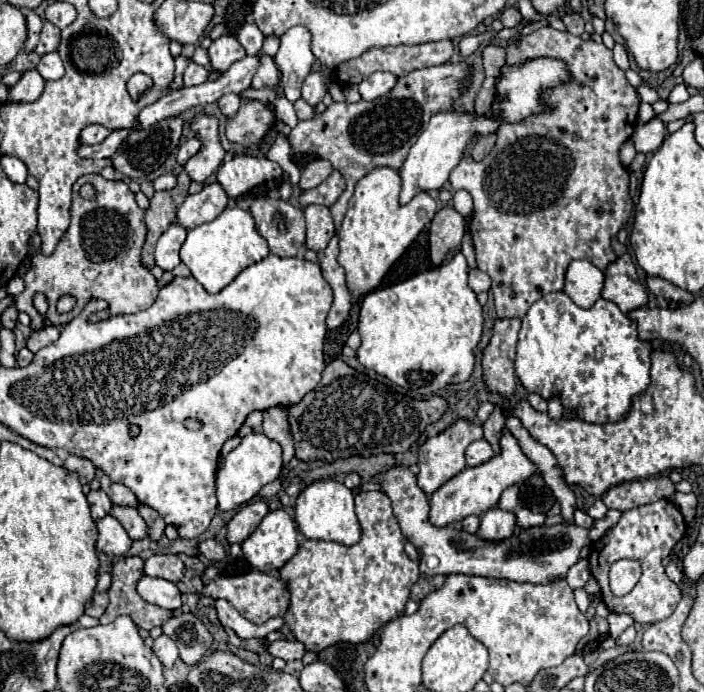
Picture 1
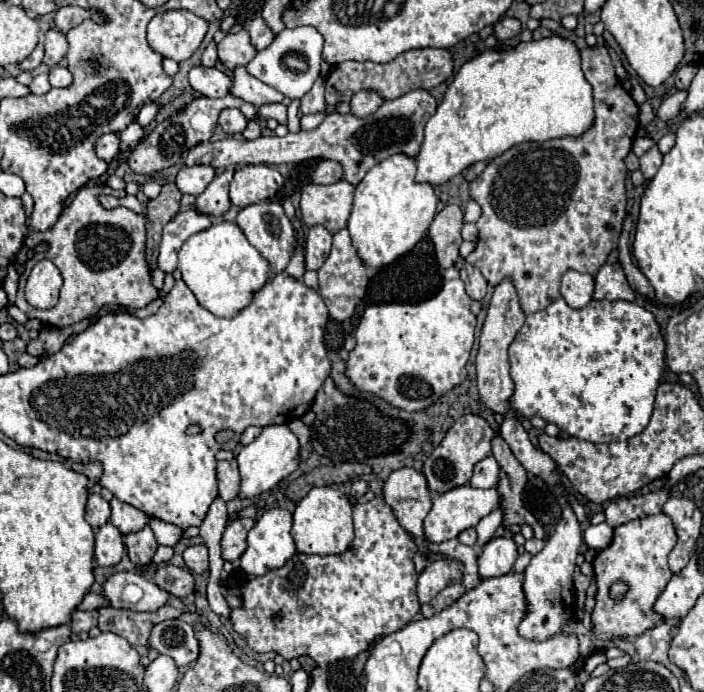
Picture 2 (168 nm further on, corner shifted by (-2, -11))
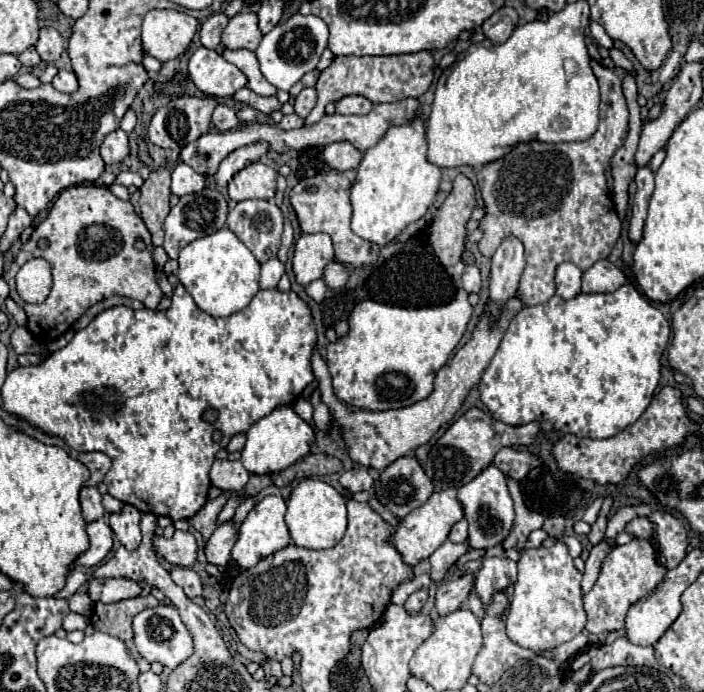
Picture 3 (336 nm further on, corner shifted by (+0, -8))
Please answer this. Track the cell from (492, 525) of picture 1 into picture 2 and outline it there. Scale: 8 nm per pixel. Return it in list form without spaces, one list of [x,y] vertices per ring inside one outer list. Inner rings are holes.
[[[508,537],[492,539],[484,545],[482,555],[478,557],[478,565],[480,565],[478,573],[482,579],[506,575],[512,571],[516,557],[518,557],[518,549],[512,539]]]

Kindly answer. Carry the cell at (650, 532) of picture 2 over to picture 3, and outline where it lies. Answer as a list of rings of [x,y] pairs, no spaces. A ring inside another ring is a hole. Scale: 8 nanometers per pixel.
[[[646,516],[634,518],[630,524],[626,524],[626,532],[632,534],[634,538],[628,544],[616,546],[606,554],[594,588],[584,596],[584,610],[588,616],[586,630],[592,634],[604,634],[624,628],[624,618],[628,608],[646,594],[650,594],[668,572],[666,566],[658,562],[658,548],[652,540],[656,532],[656,524],[650,518]]]

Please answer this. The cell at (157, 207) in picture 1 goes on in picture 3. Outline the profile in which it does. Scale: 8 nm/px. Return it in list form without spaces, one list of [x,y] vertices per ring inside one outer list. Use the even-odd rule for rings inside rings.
[[[158,168],[140,188],[140,216],[152,234],[152,244],[164,242],[164,216],[170,212],[170,170]]]

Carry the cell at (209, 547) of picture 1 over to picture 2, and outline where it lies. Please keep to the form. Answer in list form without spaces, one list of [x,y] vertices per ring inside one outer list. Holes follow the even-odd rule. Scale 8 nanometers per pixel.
[[[190,545],[182,553],[184,563],[194,573],[206,573],[208,571],[208,549],[204,545]]]

